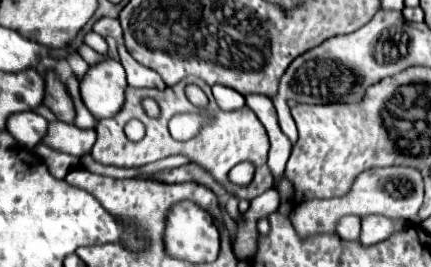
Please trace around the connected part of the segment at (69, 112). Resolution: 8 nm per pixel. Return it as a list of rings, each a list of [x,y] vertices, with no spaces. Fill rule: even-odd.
[[[55,70],[45,72],[45,98],[43,104],[57,116],[57,120],[73,123],[75,108],[65,84],[57,76]]]

